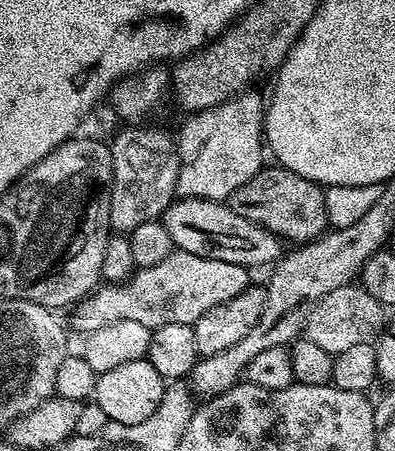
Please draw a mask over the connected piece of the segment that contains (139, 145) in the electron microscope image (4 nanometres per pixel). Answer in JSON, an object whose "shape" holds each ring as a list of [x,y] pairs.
{"shape":[[[127,125],[111,140],[111,164],[115,179],[111,183],[111,212],[109,221],[112,232],[130,233],[139,225],[158,220],[176,198],[175,186],[179,176],[179,152],[174,138],[151,127],[155,125]]]}

